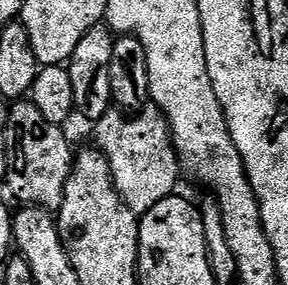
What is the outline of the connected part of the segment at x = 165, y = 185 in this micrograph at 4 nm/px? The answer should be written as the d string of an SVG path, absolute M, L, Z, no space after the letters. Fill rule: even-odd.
M110 109L102 119L96 120L97 150L104 153L111 165L111 177L119 197L138 217L146 215L159 201L178 190L177 178L182 178L181 162L173 144L173 133L165 116L156 109L126 114Z

